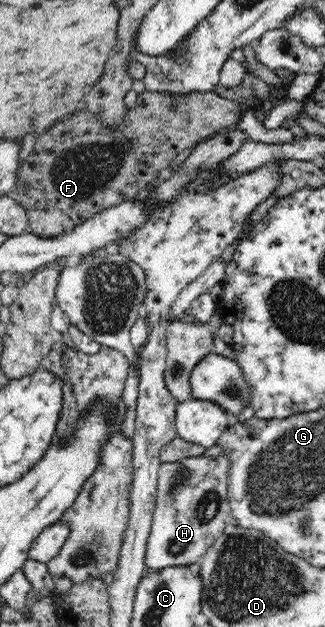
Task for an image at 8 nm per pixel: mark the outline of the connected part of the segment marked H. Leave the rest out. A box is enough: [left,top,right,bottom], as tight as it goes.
[145,452,231,576]

